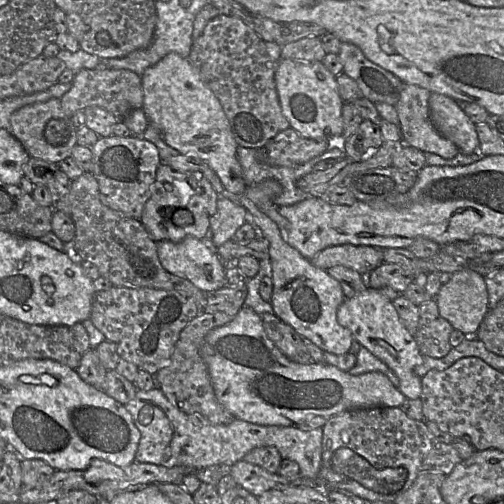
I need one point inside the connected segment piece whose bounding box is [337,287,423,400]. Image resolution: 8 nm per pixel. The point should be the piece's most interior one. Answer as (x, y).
(372, 319)

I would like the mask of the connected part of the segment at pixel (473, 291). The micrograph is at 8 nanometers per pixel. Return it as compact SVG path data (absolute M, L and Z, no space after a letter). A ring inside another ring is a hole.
M471 269L450 274L434 300L441 317L464 335L477 333L490 310L485 278Z

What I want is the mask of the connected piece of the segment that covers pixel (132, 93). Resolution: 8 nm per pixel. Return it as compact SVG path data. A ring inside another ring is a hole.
M101 64L94 69L75 72L71 84L71 89L59 99L63 111L70 117L88 107L101 107L113 113L119 121L123 121L132 111L143 107L141 76L130 70L111 69Z

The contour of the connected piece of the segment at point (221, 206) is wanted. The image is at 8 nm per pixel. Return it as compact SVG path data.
M219 196L217 211L210 218L211 247L215 249L232 240L235 232L245 223L254 226L249 213L228 198Z

